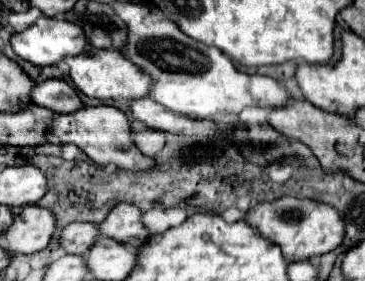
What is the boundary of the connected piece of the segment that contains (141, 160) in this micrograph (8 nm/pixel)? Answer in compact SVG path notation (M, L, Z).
M109 105L83 107L73 113L55 113L55 127L49 127L47 133L61 139L61 143L73 143L87 153L89 159L97 165L117 165L127 171L141 171L153 167L153 161L145 157L129 137L129 121L123 111Z

